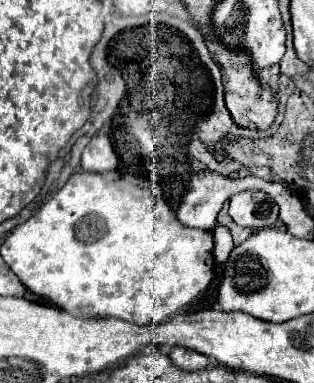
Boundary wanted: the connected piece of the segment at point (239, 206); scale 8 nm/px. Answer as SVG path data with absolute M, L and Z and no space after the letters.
M241 191L231 197L229 215L237 225L249 229L267 229L277 225L279 207L263 191Z

